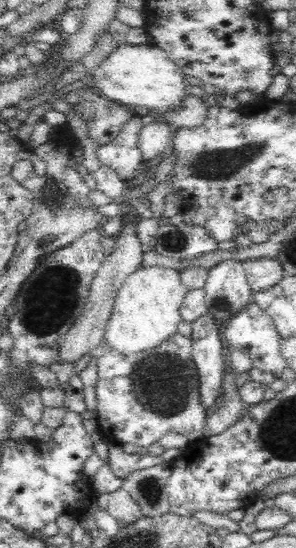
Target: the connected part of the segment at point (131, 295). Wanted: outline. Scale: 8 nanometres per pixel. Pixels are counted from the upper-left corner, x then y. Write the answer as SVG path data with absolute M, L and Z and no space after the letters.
M148 265L129 274L116 296L101 344L128 356L154 348L176 334L187 294L179 274L179 270Z

